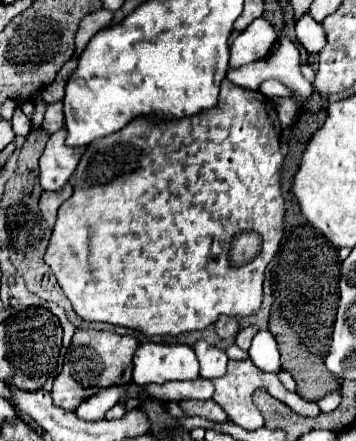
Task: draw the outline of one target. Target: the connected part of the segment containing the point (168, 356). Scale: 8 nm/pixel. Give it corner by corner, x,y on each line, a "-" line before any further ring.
141,344
133,358
133,380
145,384
165,384
169,380
197,380
199,362
191,346
187,344

